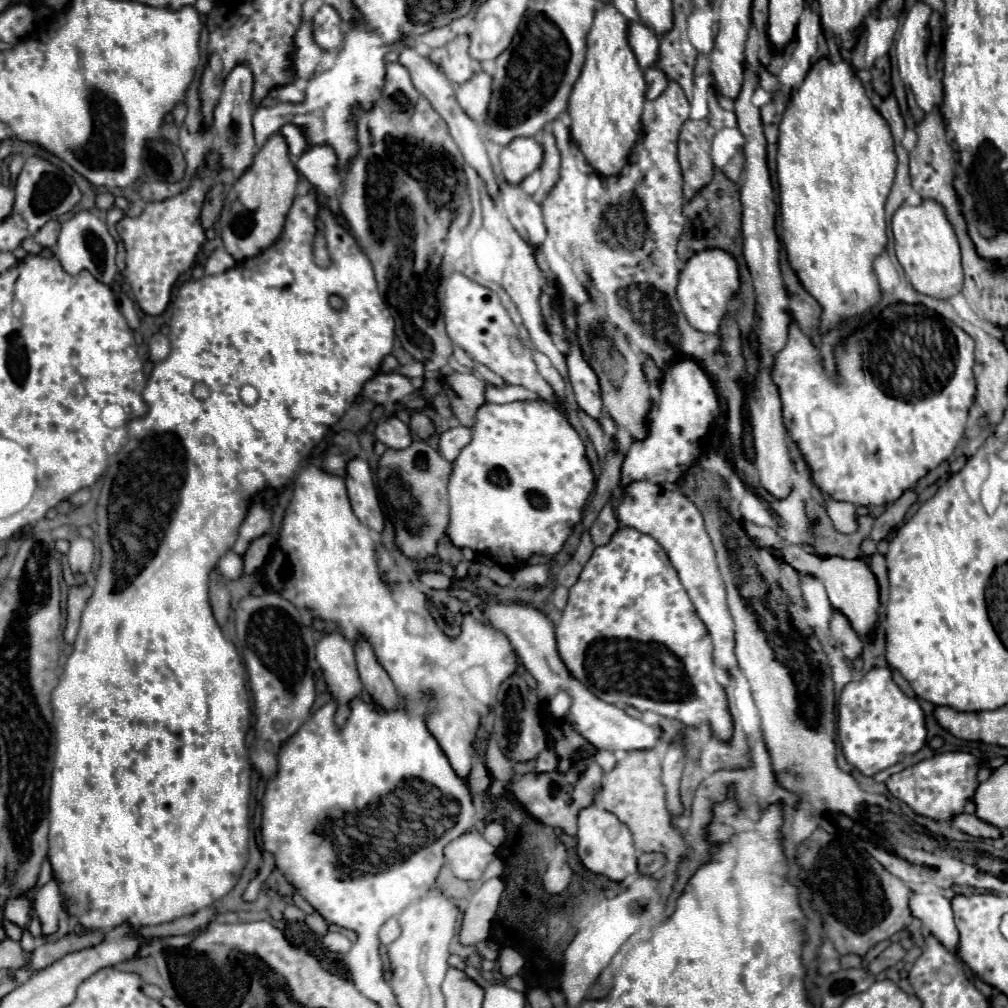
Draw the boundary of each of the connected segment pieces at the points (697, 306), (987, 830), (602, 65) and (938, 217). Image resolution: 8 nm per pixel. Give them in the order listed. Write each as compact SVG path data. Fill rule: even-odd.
M702 250L694 254L678 276L676 296L682 306L684 316L690 326L702 334L718 334L724 314L728 312L728 302L738 290L738 266L734 258L724 250Z
M958 814L958 816L954 816L952 826L960 828L962 832L966 832L970 836L978 836L978 838L1000 838L1002 836L1000 828L980 820L974 814Z
M606 4L596 12L592 30L588 34L590 50L586 52L582 74L576 80L568 100L572 138L586 162L602 178L620 174L620 170L628 164L632 148L642 132L640 114L646 100L646 82L642 68L628 46L626 32L628 18L622 16L612 4Z
M924 200L920 206L900 206L892 216L892 234L896 258L914 290L942 300L948 300L962 290L964 274L960 266L960 246L950 222L946 220L944 208L938 202Z

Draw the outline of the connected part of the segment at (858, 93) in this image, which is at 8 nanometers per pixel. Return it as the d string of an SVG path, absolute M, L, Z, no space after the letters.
M820 58L806 74L804 82L800 84L798 90L794 90L790 94L790 102L784 110L782 122L780 122L780 138L778 138L777 150L777 179L778 179L778 199L780 215L782 220L781 237L783 243L786 244L786 252L788 252L788 260L790 266L794 268L794 272L798 274L798 278L802 280L804 288L820 302L822 306L822 326L820 330L830 330L834 326L840 324L842 318L850 318L854 314L864 314L868 312L878 300L880 300L880 286L878 280L872 272L872 260L884 250L886 242L888 242L888 234L886 234L886 216L884 216L884 202L888 198L888 192L892 188L892 180L894 180L894 170L896 170L896 154L894 154L894 140L890 134L890 126L884 120L884 116L872 106L870 98L866 96L866 88L862 84L862 80L856 76L854 68L850 66L850 62L840 60L840 62L832 62L830 58Z

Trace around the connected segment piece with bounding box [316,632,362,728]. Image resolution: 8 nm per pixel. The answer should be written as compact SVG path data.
M336 632L324 634L322 640L316 644L316 662L324 672L328 692L338 704L336 726L342 728L350 714L350 702L362 692L354 646Z

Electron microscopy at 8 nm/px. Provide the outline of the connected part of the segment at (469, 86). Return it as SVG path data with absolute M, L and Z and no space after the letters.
M480 72L474 74L468 82L464 82L456 90L458 104L462 110L472 118L472 120L482 120L482 112L488 108L488 98L490 98L490 76Z

